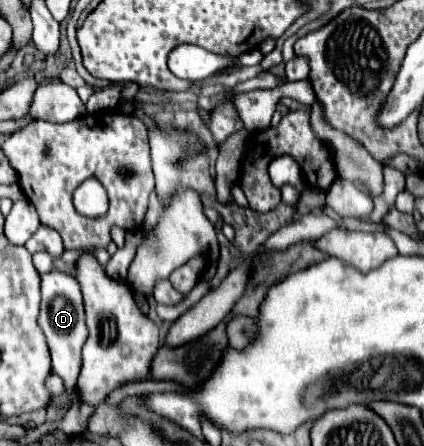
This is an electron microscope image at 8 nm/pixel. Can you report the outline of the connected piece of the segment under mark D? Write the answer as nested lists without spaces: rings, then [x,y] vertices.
[[[50,271],[42,275],[42,303],[40,303],[40,315],[38,315],[38,325],[42,327],[50,355],[52,355],[52,371],[62,377],[66,395],[72,395],[76,385],[76,377],[82,367],[82,345],[86,343],[88,329],[84,323],[84,307],[82,307],[82,295],[80,287],[74,275],[60,273],[60,271]]]

